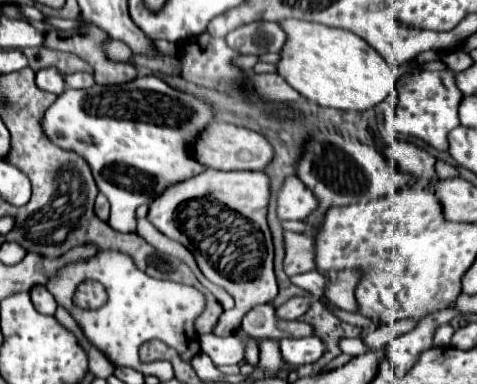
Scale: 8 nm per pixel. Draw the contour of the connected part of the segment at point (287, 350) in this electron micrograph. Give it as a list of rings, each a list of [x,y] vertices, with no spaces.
[[[319,337],[281,339],[279,343],[281,343],[283,359],[293,367],[315,363],[323,355],[323,341]]]

